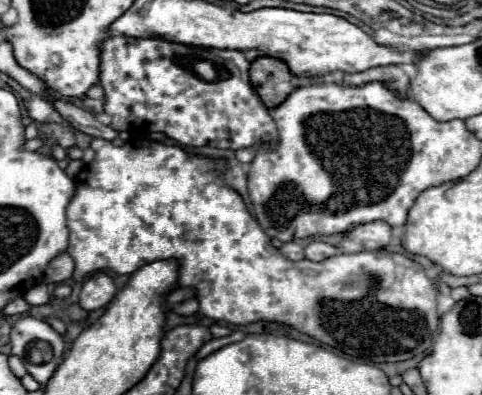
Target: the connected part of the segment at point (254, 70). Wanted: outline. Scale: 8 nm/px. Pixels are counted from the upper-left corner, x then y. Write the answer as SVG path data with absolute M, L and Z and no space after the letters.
M257 57L251 63L249 79L267 109L275 109L277 105L281 105L293 91L287 65L273 57Z

